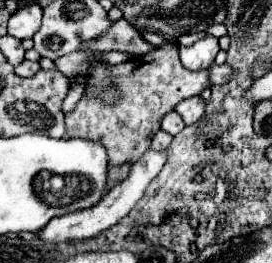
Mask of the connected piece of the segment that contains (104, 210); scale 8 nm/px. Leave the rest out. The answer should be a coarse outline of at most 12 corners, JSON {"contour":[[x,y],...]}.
{"contour":[[149,149],[95,207],[51,219],[39,239],[89,239],[117,225],[159,175]]}

